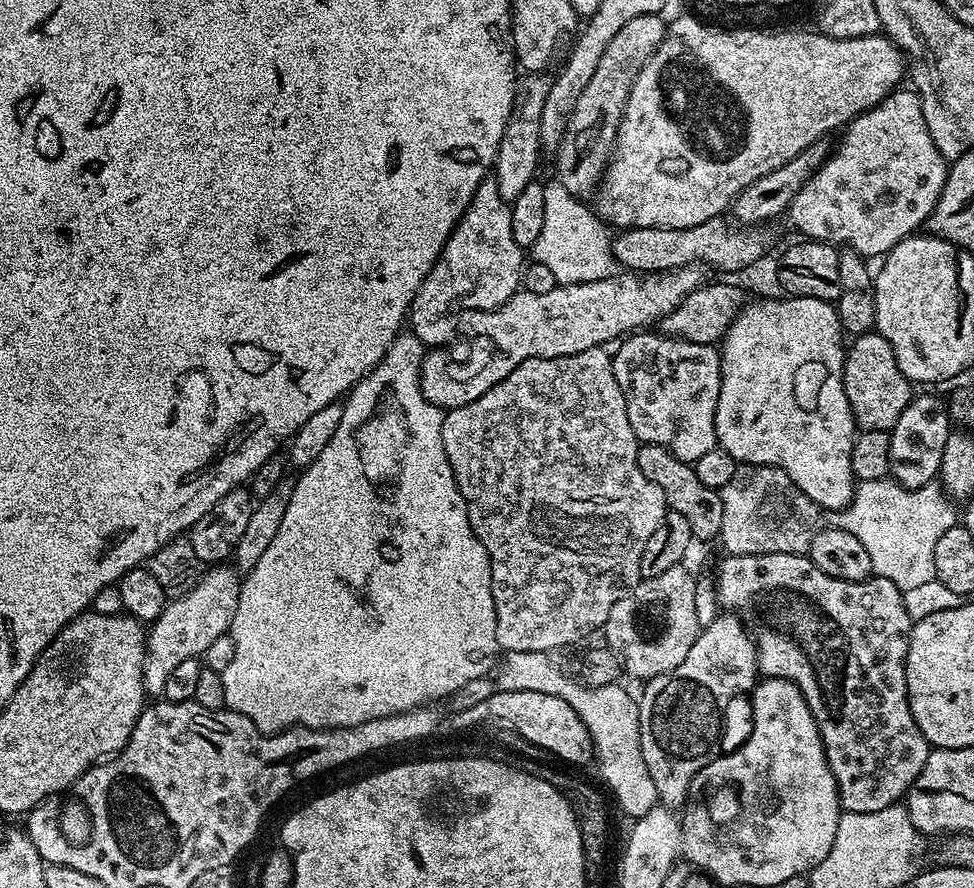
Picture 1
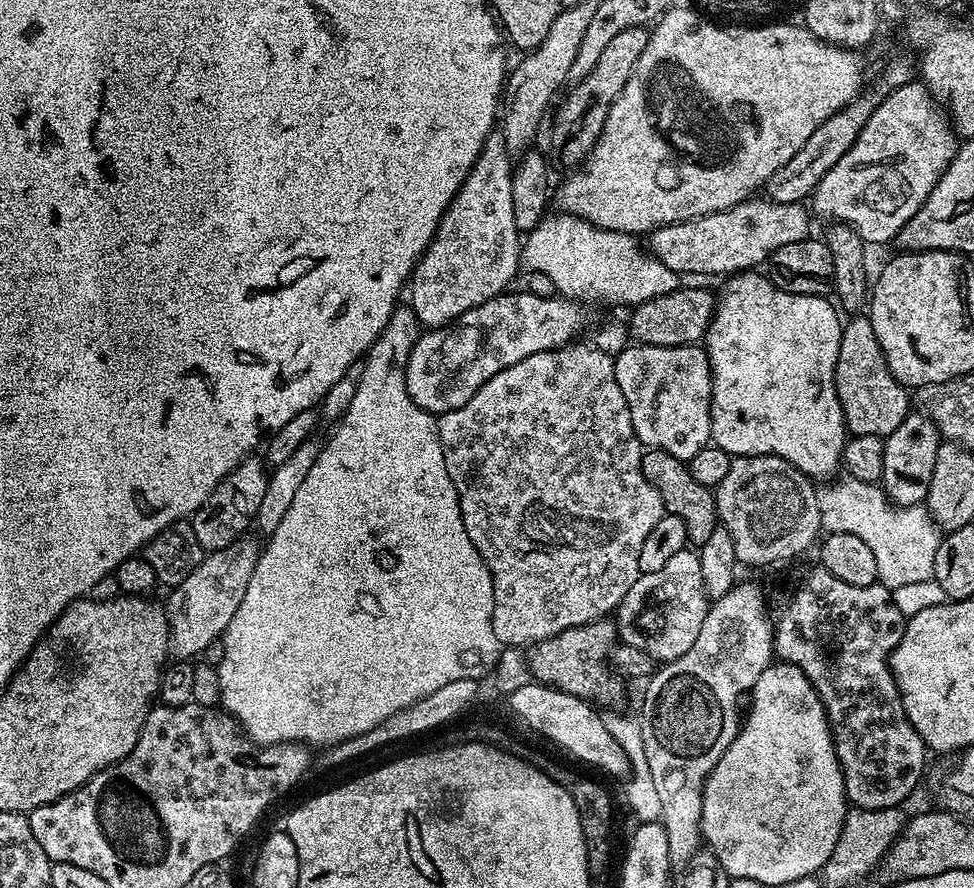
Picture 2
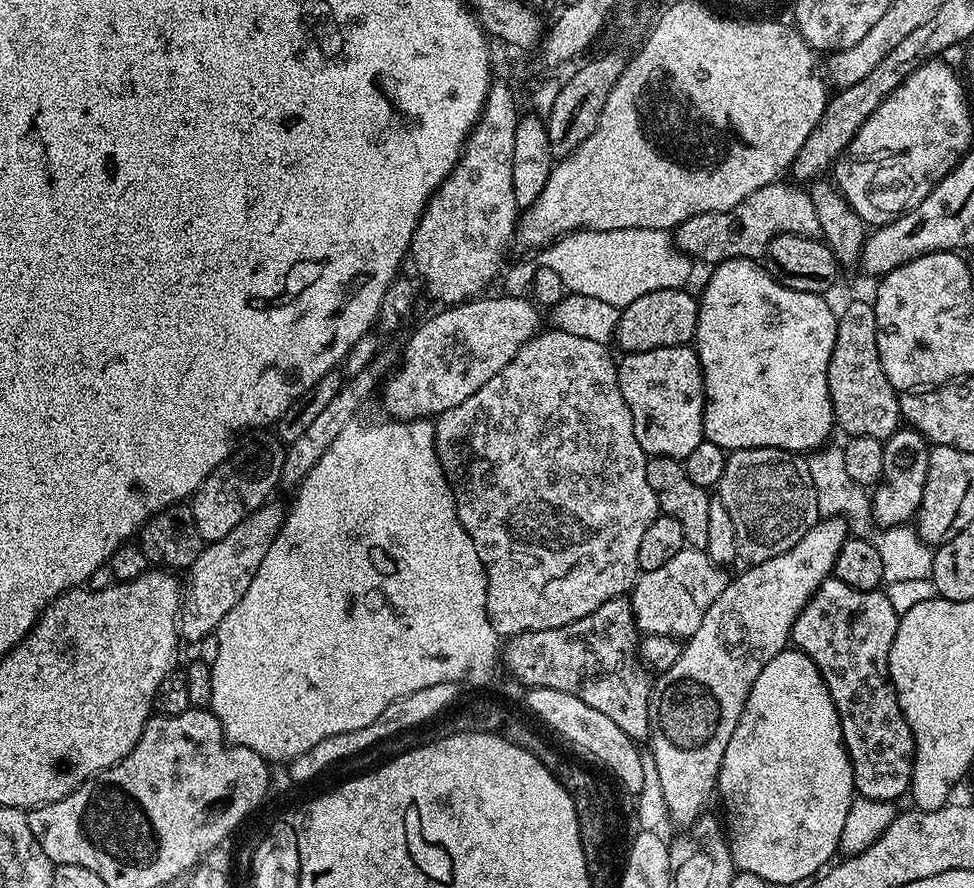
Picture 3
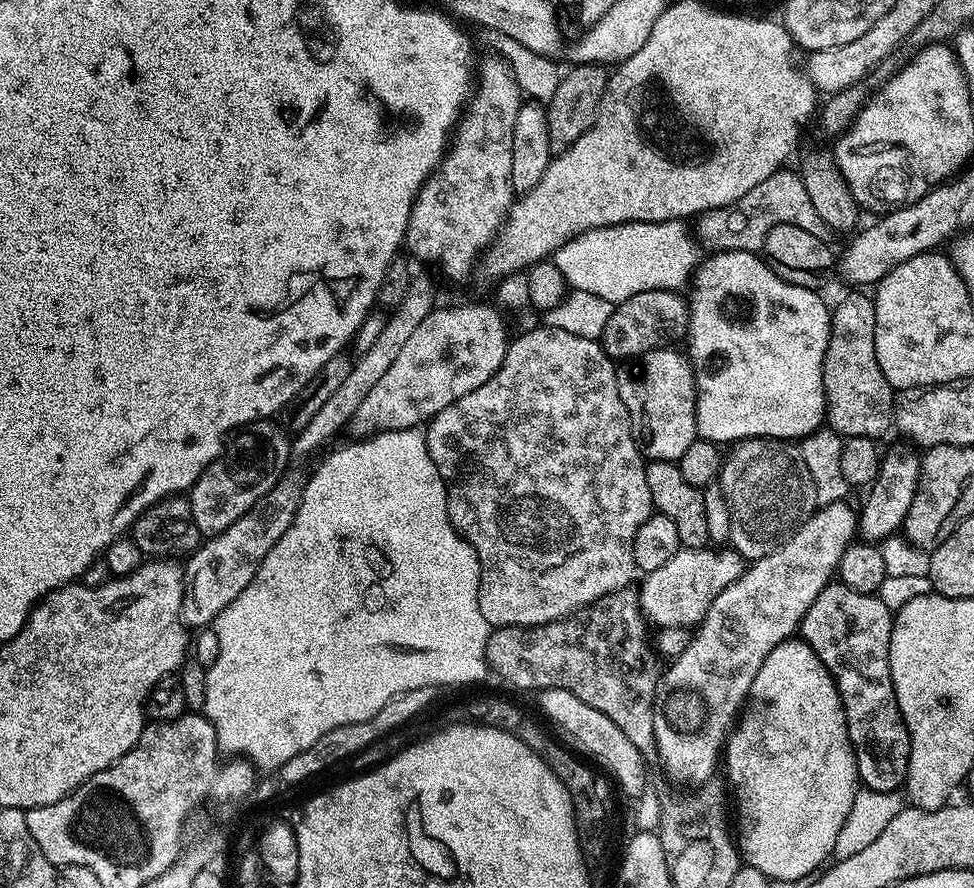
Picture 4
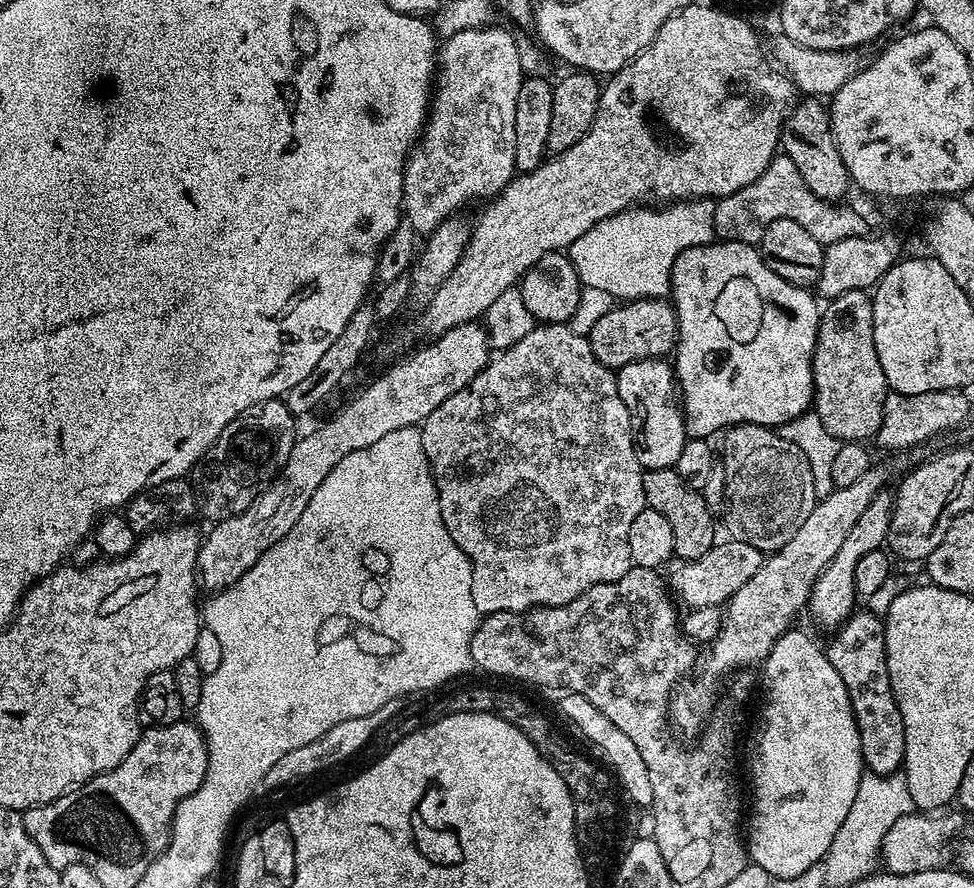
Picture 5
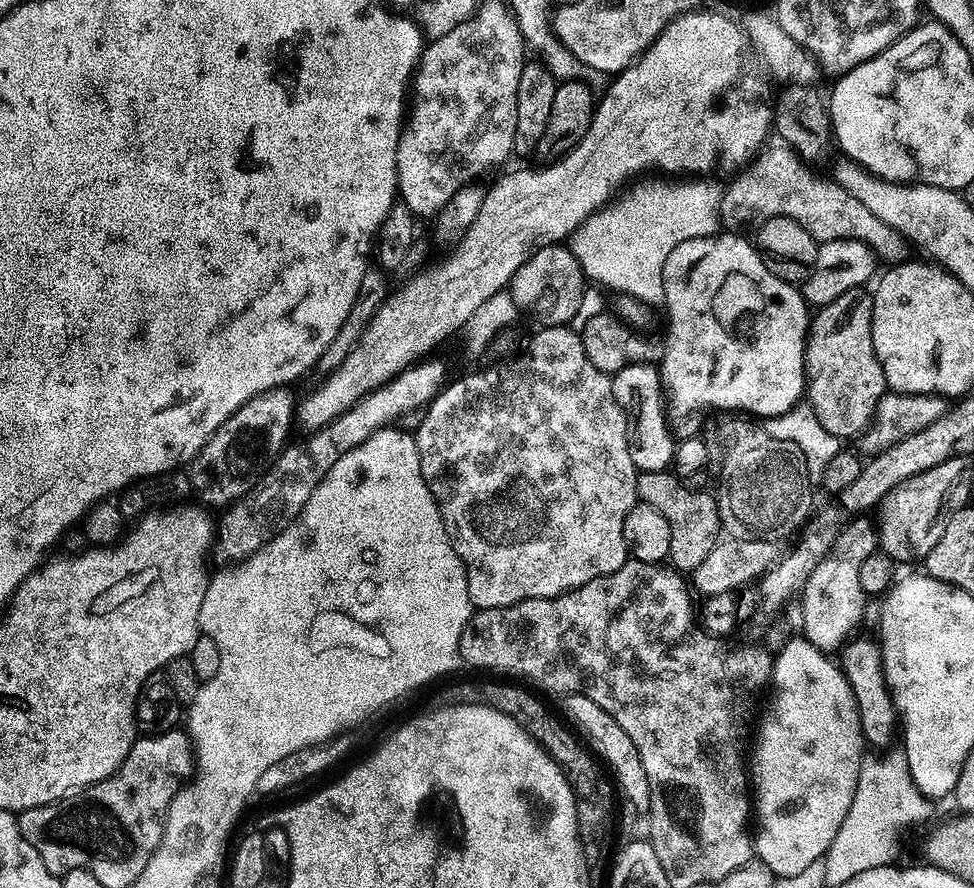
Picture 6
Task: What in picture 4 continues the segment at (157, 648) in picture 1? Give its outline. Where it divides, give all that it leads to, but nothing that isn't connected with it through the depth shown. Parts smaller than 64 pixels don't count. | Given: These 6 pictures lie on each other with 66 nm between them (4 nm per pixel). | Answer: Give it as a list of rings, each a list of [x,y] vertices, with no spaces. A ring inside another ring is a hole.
[[[285,471],[277,480],[276,485],[265,496],[258,498],[256,505],[246,514],[242,514],[238,522],[226,526],[226,530],[222,530],[217,536],[207,537],[200,547],[187,557],[188,564],[183,565],[186,607],[182,613],[182,619],[189,629],[199,630],[211,625],[216,615],[226,606],[230,606],[230,602],[234,602],[234,598],[238,598],[238,594],[242,594],[246,586],[250,586],[254,574],[258,574],[258,566],[262,566],[262,558],[266,558],[266,554],[274,550],[274,542],[278,542],[278,538],[282,538],[282,534],[290,530],[298,514],[298,506],[302,502],[305,483],[305,473]]]

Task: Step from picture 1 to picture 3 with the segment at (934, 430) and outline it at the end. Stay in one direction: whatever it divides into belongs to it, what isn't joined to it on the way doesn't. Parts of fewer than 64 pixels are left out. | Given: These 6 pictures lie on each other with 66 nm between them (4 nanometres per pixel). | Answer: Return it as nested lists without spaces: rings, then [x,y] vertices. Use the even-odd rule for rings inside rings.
[[[910,426],[897,428],[896,433],[884,441],[882,478],[871,493],[872,520],[880,523],[881,529],[898,528],[907,525],[920,509],[922,490],[926,490],[928,454],[930,445],[921,432]]]

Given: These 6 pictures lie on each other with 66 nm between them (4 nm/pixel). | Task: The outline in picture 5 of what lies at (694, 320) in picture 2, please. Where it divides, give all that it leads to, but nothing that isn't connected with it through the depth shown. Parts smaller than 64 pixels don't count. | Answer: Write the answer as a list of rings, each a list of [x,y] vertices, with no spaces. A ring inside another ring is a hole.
[[[624,302],[612,307],[587,334],[594,358],[598,358],[602,366],[618,370],[635,360],[667,357],[676,347],[676,321],[669,313],[667,316],[656,307],[660,306],[641,306],[636,302]]]

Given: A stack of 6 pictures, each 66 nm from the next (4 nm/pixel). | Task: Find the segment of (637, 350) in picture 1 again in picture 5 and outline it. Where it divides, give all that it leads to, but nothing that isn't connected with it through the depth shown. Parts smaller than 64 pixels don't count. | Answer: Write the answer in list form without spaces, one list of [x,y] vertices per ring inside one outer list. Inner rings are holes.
[[[664,358],[635,360],[618,369],[616,381],[618,394],[622,402],[626,402],[626,410],[630,410],[632,435],[640,467],[645,470],[675,468],[678,454],[682,454],[686,433],[684,409],[678,395],[678,381],[673,365]]]

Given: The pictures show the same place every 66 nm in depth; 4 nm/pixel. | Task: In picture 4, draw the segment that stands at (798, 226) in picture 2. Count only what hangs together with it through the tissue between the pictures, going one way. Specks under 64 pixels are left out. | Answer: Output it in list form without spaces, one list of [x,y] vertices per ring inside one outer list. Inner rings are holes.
[[[781,170],[770,174],[766,182],[758,182],[758,186],[754,186],[750,194],[742,194],[738,202],[715,208],[709,212],[701,212],[696,228],[694,226],[699,243],[705,249],[718,252],[742,250],[743,252],[759,253],[766,242],[766,234],[770,234],[770,230],[776,224],[802,226],[802,230],[810,230],[810,234],[827,237],[830,229],[818,216],[814,205],[810,203],[810,194],[806,194],[804,183],[795,171],[788,171]]]

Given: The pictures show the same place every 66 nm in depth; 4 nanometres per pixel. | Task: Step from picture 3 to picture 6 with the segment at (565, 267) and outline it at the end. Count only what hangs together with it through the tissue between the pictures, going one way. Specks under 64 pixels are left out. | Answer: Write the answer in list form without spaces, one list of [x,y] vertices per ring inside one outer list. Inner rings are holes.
[[[704,178],[697,180],[700,180],[697,184],[655,184],[652,180],[644,180],[641,184],[634,185],[632,189],[629,187],[621,191],[615,199],[593,213],[570,237],[571,252],[581,264],[585,277],[605,289],[614,288],[615,293],[632,296],[645,306],[663,305],[662,266],[670,250],[674,250],[674,246],[682,246],[682,242],[690,238],[715,236],[722,228],[721,185],[707,184],[704,181],[707,179]]]

